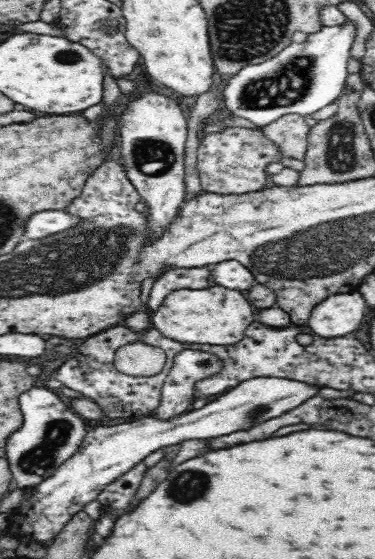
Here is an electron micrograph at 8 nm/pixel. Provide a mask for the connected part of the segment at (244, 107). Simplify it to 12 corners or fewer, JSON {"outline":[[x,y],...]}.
{"outline":[[353,21],[244,65],[222,92],[261,129],[334,103],[349,75]]}

